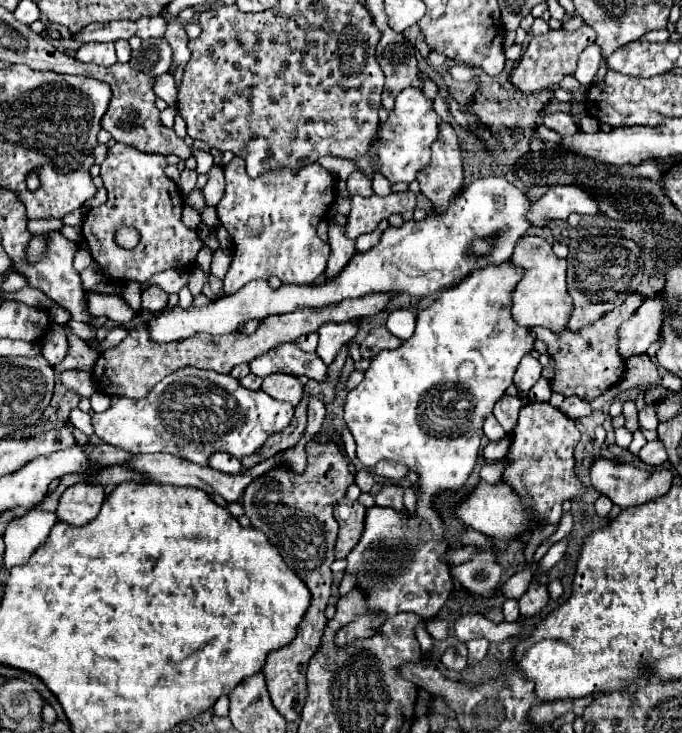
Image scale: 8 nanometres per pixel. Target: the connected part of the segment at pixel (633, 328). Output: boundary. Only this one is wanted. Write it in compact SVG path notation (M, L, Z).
M654 294L644 300L636 314L620 326L620 346L618 352L624 358L632 354L642 354L660 336L660 326L664 322L666 300L662 294Z

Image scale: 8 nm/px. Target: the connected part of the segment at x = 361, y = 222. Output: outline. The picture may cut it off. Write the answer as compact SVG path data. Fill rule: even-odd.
M406 190L406 192L392 192L388 196L378 196L372 194L370 198L364 196L354 196L352 198L352 212L348 216L346 224L346 236L348 238L358 238L366 232L376 230L378 222L388 218L390 214L414 210L416 206L416 194Z

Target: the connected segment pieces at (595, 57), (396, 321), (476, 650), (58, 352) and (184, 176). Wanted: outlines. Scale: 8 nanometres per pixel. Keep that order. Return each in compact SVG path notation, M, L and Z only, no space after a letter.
M592 44L590 48L586 48L578 60L578 68L574 72L574 78L582 84L590 84L598 72L598 66L602 62L602 48L598 48L596 44Z
M394 310L386 322L386 328L400 340L408 340L414 334L414 326L416 316L410 310Z
M478 638L478 640L472 640L466 644L468 646L468 662L474 664L474 662L480 662L484 656L486 656L486 650L488 650L488 642Z
M52 324L48 328L44 346L42 346L42 356L54 366L64 360L68 352L68 336L66 336L66 326L64 324Z
M188 168L182 170L182 174L180 174L180 190L184 192L184 196L188 196L192 192L192 188L196 184L196 176L198 174L194 170L188 170Z

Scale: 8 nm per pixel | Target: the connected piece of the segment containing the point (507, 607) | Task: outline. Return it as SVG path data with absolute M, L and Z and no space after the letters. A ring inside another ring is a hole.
M508 598L508 600L504 602L504 606L502 606L502 612L504 612L504 618L506 618L508 622L516 622L516 620L518 620L518 616L520 616L520 610L518 610L518 600Z

